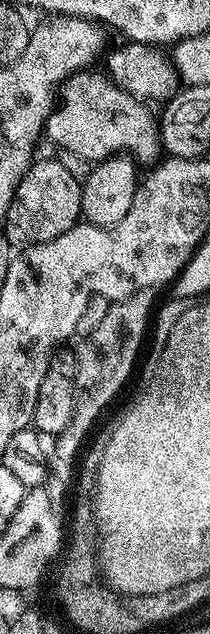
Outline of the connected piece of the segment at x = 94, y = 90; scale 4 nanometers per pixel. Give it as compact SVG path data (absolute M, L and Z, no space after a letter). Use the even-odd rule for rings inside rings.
M81 70L68 77L58 89L58 103L44 121L43 135L48 136L52 144L57 144L60 152L78 154L89 162L106 160L110 156L129 150L131 153L148 152L152 147L157 147L158 136L154 131L154 124L148 121L144 113L145 105L128 92L124 92L116 84L109 82L105 75L91 76L91 71Z

